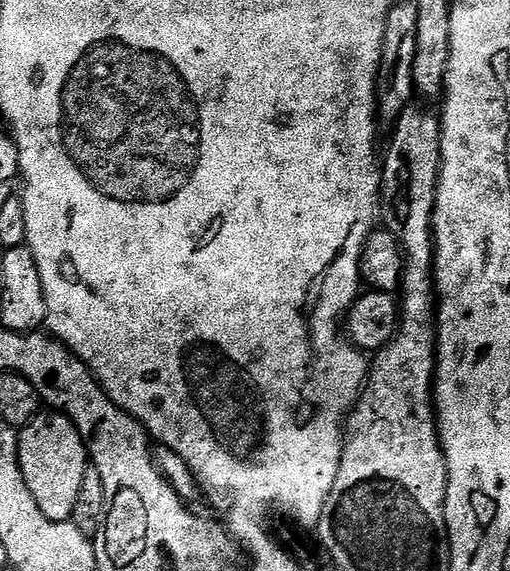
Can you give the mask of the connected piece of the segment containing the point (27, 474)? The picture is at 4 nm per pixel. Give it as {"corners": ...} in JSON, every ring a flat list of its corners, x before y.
{"corners":[[40,412,18,430,17,473,47,520,70,522,82,481,89,475,87,445,77,427,63,413]]}

